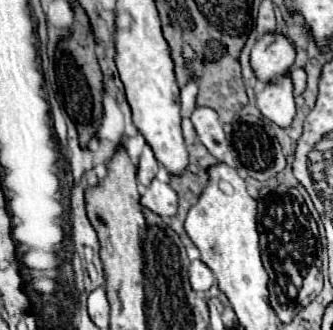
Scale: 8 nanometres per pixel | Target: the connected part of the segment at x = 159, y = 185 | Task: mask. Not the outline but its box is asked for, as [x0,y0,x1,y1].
[142,178,178,216]

